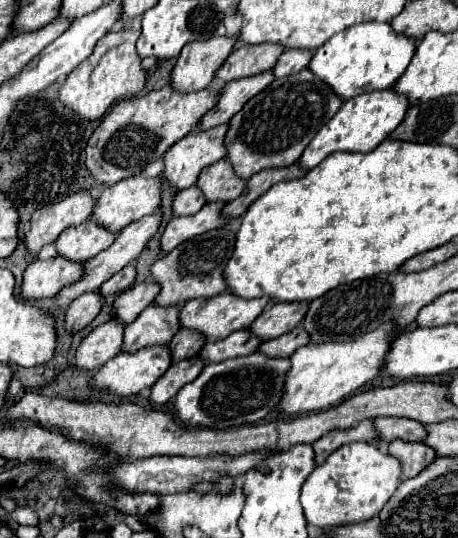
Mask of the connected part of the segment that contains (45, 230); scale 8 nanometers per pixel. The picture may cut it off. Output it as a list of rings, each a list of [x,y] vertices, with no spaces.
[[[77,191],[59,203],[37,209],[31,217],[31,231],[25,235],[27,249],[39,253],[43,245],[55,241],[69,225],[87,221],[93,213],[97,197],[91,191]]]

